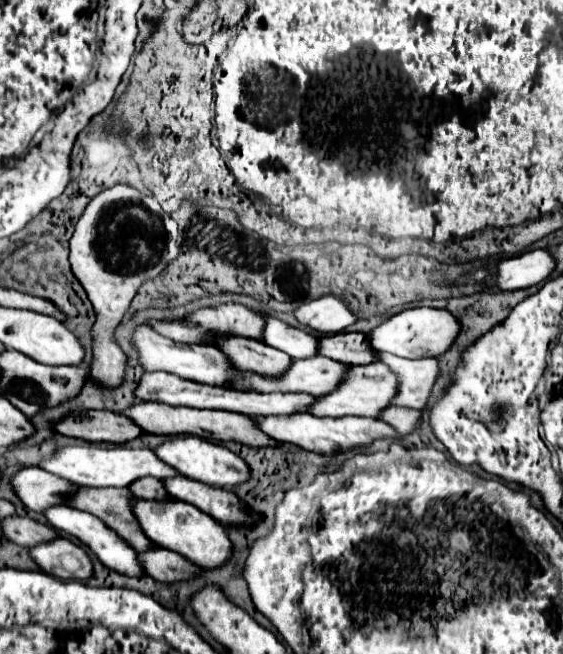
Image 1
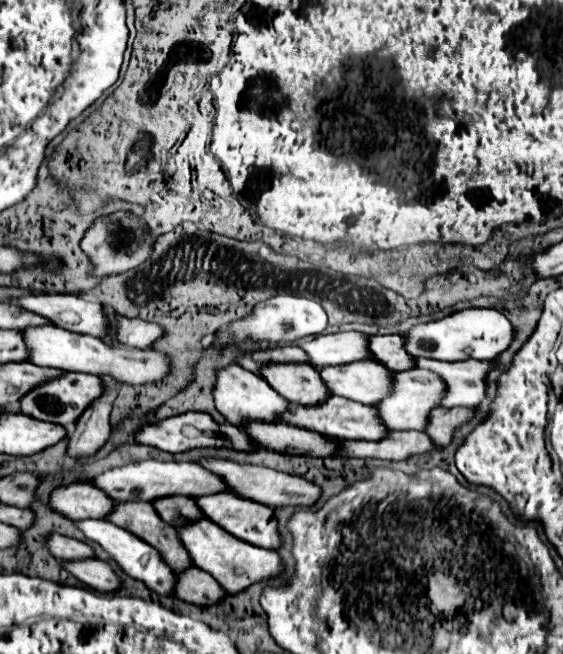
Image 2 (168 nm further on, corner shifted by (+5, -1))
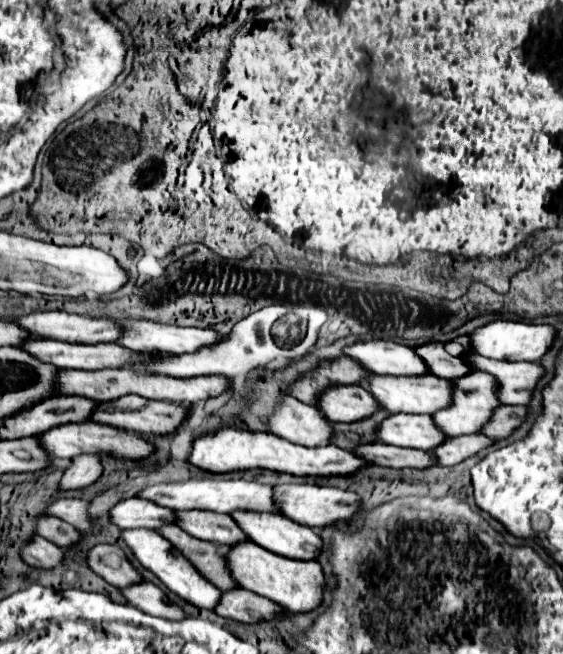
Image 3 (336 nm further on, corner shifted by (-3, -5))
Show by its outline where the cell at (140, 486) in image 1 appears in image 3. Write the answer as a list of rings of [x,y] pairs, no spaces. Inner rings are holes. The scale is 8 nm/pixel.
[[[202,510],[178,512],[178,526],[196,538],[216,542],[226,548],[232,548],[234,544],[250,540],[238,528],[232,516],[216,514],[216,512],[202,512]]]

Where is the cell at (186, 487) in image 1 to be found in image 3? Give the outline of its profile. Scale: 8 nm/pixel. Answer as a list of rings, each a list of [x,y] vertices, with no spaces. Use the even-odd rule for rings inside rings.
[[[234,512],[232,518],[238,522],[238,526],[250,536],[250,540],[258,542],[262,548],[284,556],[292,560],[316,560],[322,552],[322,538],[308,526],[302,526],[286,516],[280,514],[258,514],[258,512]]]

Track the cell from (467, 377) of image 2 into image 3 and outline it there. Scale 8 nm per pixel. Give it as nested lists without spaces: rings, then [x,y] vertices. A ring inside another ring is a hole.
[[[470,354],[468,360],[476,370],[498,378],[498,398],[502,404],[528,404],[536,382],[546,374],[540,362],[506,362],[484,358],[480,354]]]

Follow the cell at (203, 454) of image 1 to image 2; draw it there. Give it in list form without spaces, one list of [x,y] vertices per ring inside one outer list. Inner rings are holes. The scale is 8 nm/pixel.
[[[208,456],[200,458],[198,464],[222,478],[236,494],[250,498],[254,502],[262,502],[266,506],[312,506],[320,498],[320,488],[300,476],[290,476],[286,472],[278,472],[266,466],[254,466],[254,464],[238,464],[234,460],[224,460],[218,456]]]

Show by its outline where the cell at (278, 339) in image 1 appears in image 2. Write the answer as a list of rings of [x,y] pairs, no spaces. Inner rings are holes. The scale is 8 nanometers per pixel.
[[[360,332],[320,334],[300,344],[300,348],[306,352],[308,362],[314,368],[348,364],[354,360],[370,358],[366,352],[366,334]]]

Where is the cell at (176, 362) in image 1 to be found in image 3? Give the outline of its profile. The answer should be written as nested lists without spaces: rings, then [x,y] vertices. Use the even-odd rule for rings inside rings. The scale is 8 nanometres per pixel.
[[[292,396],[282,398],[268,428],[272,434],[306,448],[330,444],[336,434],[332,422],[316,406],[302,404]]]

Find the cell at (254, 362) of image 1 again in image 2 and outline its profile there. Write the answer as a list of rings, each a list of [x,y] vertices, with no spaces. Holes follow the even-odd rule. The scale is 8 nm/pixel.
[[[266,362],[260,368],[260,376],[286,400],[294,404],[322,404],[330,392],[322,388],[322,380],[318,380],[318,370],[310,368],[310,364],[280,364]]]

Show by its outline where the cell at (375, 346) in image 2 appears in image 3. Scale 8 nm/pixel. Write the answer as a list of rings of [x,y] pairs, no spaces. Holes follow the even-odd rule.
[[[434,342],[424,344],[424,346],[416,348],[416,352],[418,352],[418,356],[422,356],[422,360],[426,360],[426,366],[430,368],[430,372],[440,378],[456,380],[456,378],[462,378],[474,370],[466,358],[450,356],[446,352],[444,344],[434,344]]]

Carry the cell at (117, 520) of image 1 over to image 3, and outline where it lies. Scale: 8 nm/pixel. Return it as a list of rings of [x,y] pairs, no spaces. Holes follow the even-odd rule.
[[[168,524],[166,528],[158,530],[166,540],[170,540],[174,546],[178,546],[178,550],[222,592],[234,590],[238,588],[238,584],[234,582],[230,570],[226,568],[226,556],[224,552],[220,552],[220,548],[212,542],[206,540],[198,540],[194,536],[190,536],[188,532],[182,532],[182,528],[178,528],[176,524]]]

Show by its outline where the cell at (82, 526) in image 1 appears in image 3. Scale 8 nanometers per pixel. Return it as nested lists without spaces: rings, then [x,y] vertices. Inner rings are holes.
[[[138,528],[138,530],[124,530],[122,532],[124,540],[128,542],[128,546],[132,548],[134,556],[138,558],[138,562],[152,570],[166,586],[168,590],[172,590],[174,594],[178,594],[180,598],[184,598],[186,602],[198,606],[198,608],[206,608],[206,610],[214,610],[216,604],[222,598],[222,592],[218,588],[214,588],[214,584],[210,584],[208,580],[204,580],[204,576],[192,566],[190,560],[186,560],[182,556],[182,552],[170,544],[166,538],[162,538],[158,532],[154,530],[146,530],[146,528]]]

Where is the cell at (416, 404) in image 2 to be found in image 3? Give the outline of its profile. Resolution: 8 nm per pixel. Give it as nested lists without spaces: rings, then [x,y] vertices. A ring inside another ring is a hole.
[[[472,372],[470,376],[462,376],[462,380],[454,380],[456,392],[450,408],[444,408],[442,412],[434,414],[434,420],[450,432],[450,436],[462,436],[462,434],[478,434],[492,418],[494,410],[502,404],[498,400],[498,380],[494,376],[488,376],[486,372]]]

